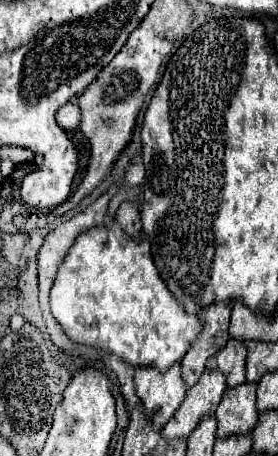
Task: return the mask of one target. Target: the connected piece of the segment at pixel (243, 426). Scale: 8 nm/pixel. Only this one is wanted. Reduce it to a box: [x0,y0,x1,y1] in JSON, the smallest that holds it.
[217,382,257,438]

